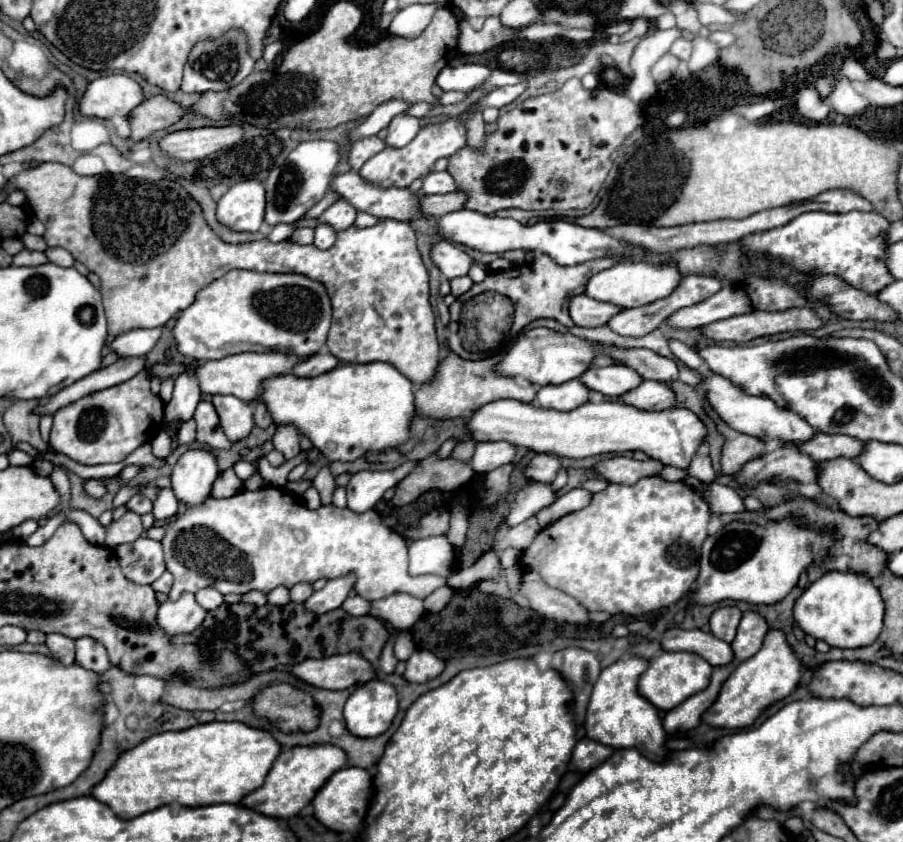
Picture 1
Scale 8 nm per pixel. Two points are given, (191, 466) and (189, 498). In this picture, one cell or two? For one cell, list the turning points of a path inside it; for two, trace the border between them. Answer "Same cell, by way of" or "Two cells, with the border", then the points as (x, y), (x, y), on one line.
Same cell, by way of (191, 482)

